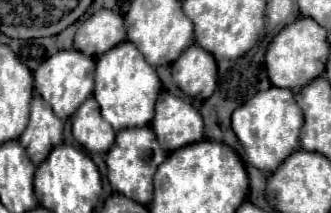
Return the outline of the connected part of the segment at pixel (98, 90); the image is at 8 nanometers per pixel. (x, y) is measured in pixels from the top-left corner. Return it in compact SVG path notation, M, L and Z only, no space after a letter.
M130 41L112 47L108 53L96 59L94 99L102 109L102 117L114 127L114 131L150 125L158 93L160 93L160 79L154 67L150 67L144 61L142 53Z

